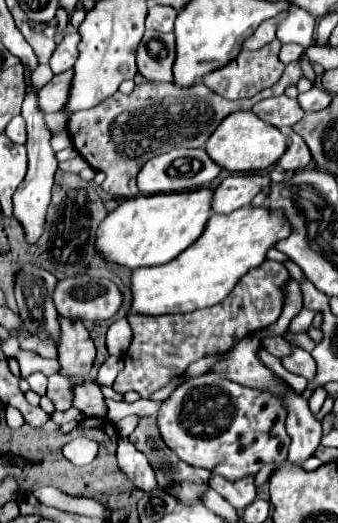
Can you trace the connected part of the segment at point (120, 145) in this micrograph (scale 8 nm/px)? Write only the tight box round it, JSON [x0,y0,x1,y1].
[68,57,306,197]

